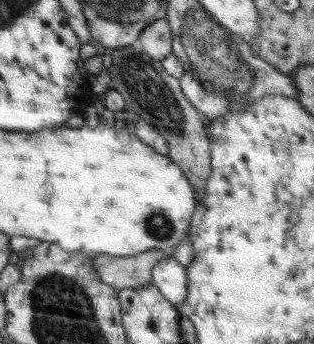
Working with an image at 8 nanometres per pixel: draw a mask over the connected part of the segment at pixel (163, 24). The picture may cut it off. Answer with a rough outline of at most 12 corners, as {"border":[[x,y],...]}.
{"border":[[166,18],[143,29],[138,44],[162,61],[172,54]]}

